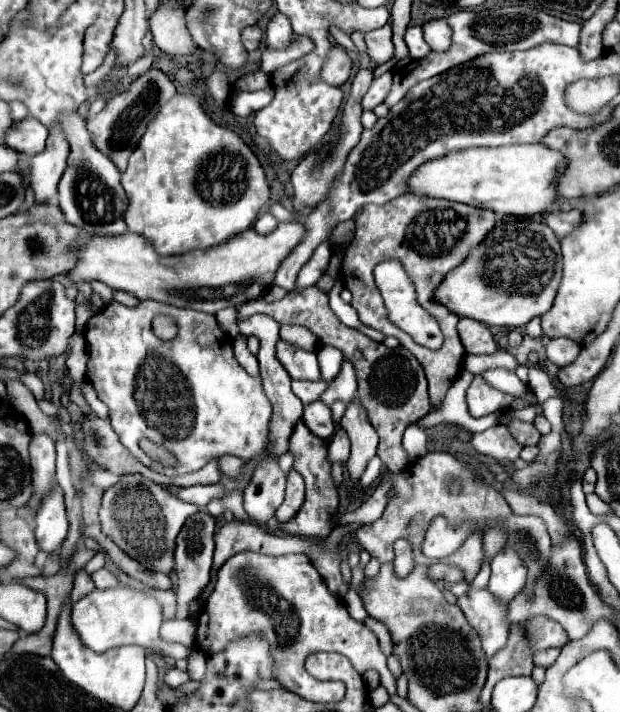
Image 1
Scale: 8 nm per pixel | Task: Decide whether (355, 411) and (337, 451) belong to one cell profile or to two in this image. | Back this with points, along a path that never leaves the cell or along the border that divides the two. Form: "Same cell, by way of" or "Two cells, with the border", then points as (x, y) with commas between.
Two cells, with the border (338, 426), (346, 430), (351, 442), (349, 458), (346, 462), (346, 465), (344, 466)

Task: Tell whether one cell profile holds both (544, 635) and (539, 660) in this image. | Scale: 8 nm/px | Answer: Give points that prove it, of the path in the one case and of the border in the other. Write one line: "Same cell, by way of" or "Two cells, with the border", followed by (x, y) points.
Two cells, with the border (533, 653), (539, 653), (539, 651), (549, 649), (561, 649)

